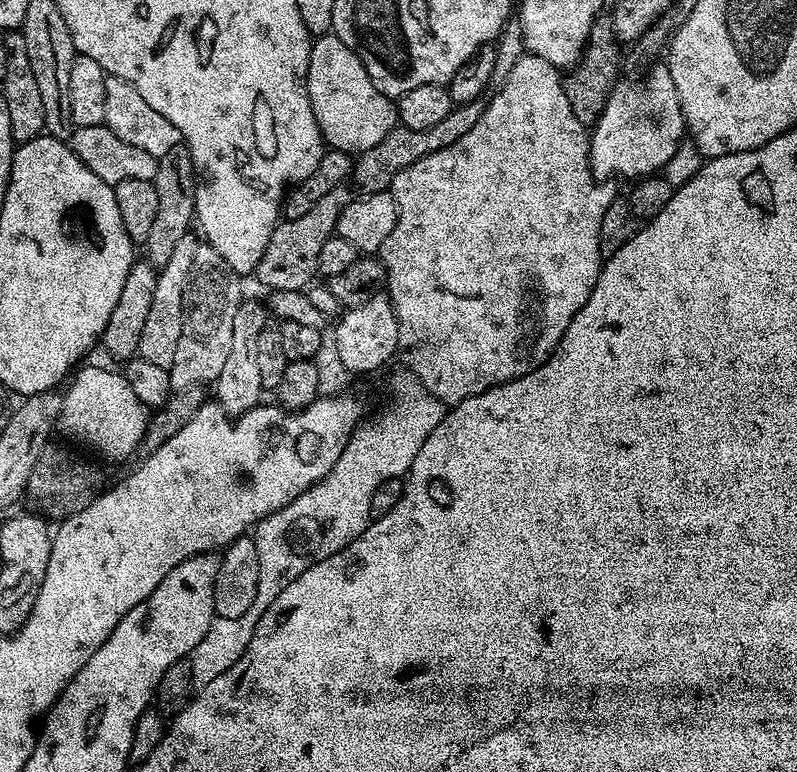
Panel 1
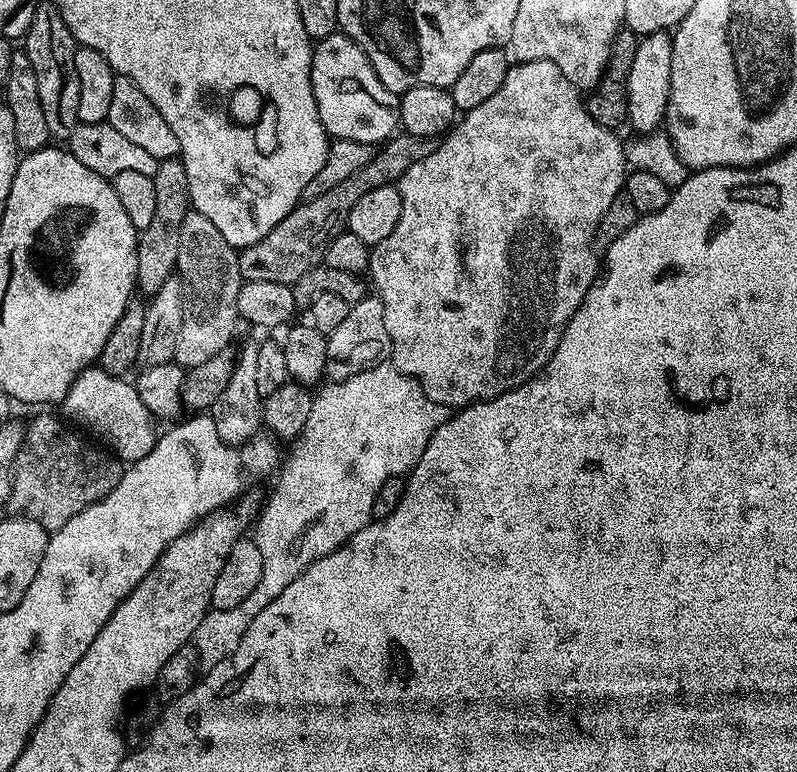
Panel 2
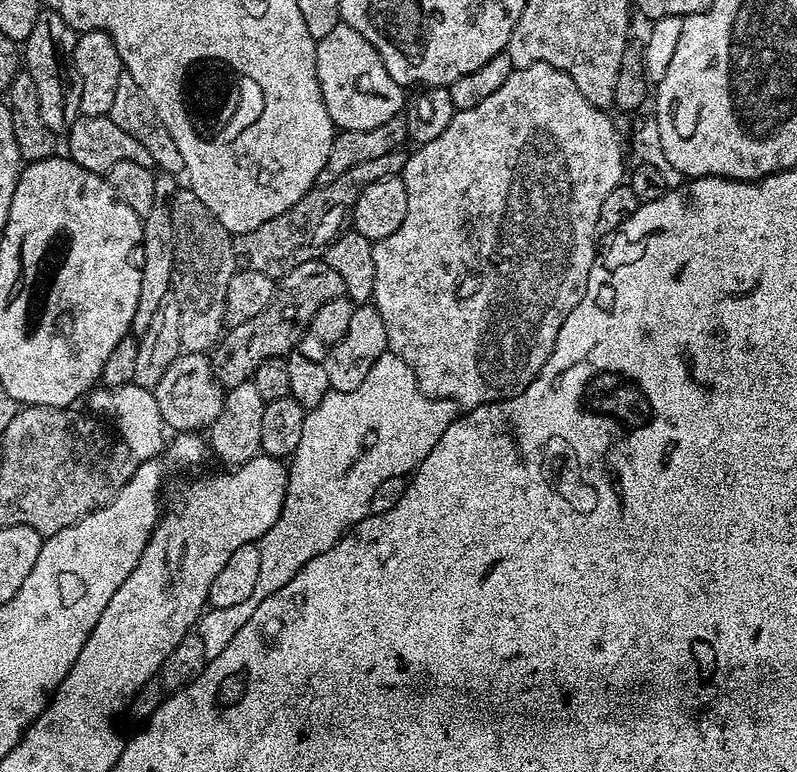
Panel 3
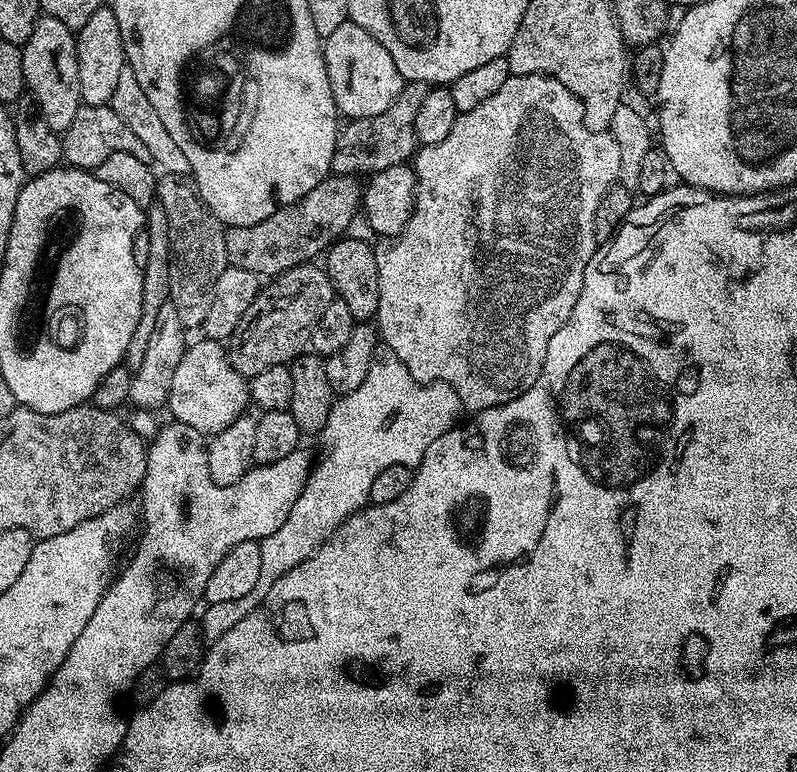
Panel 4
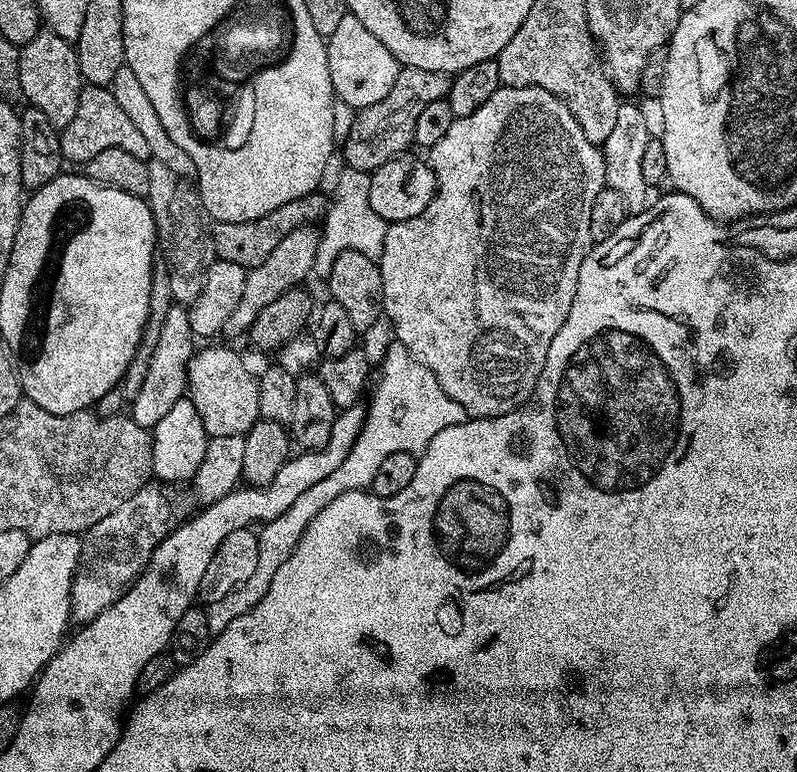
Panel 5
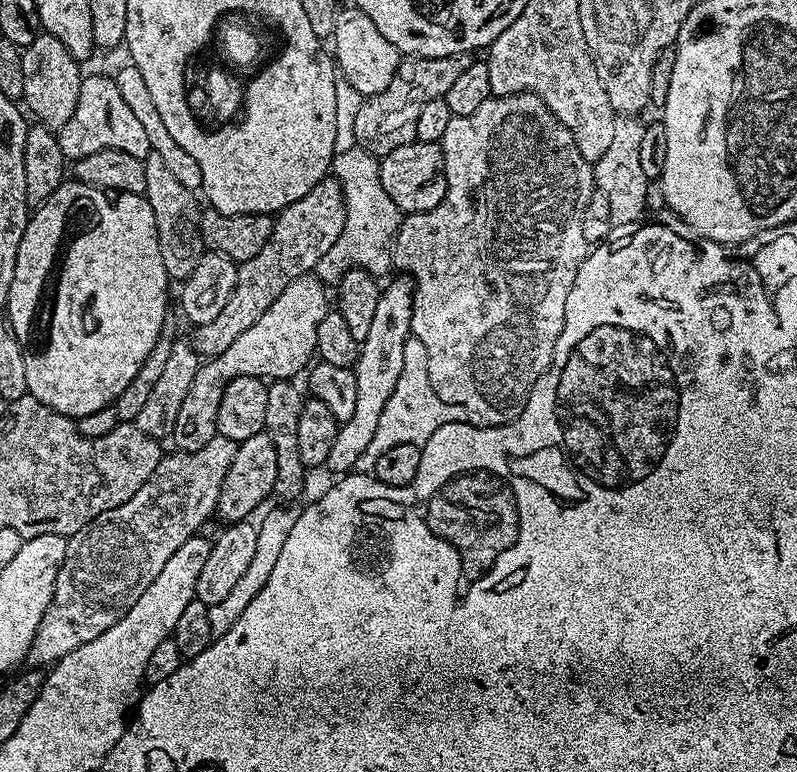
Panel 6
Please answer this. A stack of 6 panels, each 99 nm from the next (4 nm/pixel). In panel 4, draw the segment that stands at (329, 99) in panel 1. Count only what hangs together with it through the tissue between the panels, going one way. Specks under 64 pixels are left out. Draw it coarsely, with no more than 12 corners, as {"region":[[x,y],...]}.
{"region":[[352,20],[323,41],[341,117],[375,118],[406,81]]}

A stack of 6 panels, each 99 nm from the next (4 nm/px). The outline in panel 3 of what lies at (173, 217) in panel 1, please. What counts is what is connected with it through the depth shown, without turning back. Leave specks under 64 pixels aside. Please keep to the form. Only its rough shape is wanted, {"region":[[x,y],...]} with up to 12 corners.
{"region":[[157,171],[154,207],[142,218],[139,338],[172,290],[177,177]]}

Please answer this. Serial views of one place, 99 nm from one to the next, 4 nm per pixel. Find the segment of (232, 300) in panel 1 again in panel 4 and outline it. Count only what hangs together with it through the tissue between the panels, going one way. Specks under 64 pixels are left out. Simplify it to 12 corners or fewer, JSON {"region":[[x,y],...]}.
{"region":[[187,179],[156,182],[168,227],[170,302],[203,329],[230,266],[225,225]]}

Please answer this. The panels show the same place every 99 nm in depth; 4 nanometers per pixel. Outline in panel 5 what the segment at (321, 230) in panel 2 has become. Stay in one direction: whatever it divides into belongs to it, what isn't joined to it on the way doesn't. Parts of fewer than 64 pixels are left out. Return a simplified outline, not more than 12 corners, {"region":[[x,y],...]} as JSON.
{"region":[[317,190],[250,222],[215,221],[217,257],[245,270],[323,221]]}

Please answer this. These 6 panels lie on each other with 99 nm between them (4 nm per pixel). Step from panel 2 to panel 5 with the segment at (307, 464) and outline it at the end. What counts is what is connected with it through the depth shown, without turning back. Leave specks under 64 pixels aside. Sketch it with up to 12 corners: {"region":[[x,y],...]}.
{"region":[[385,350],[364,428],[334,474],[259,529],[258,566],[207,605],[213,634],[267,594],[306,526],[462,420],[431,370]]}

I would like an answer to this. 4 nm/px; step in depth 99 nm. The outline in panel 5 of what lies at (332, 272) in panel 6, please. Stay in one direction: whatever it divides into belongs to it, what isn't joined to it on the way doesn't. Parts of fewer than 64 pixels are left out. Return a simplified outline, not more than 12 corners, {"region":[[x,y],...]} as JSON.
{"region":[[345,167],[330,192],[315,275],[358,250],[378,258],[389,221],[370,206],[370,175]]}

